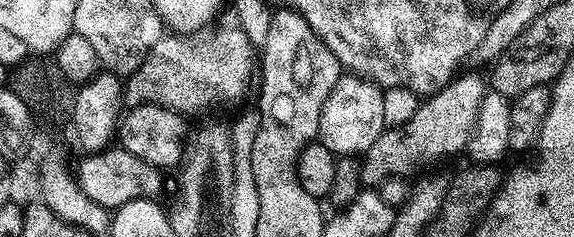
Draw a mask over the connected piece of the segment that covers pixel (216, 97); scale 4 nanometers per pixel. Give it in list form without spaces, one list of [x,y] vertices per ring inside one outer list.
[[[211,24],[191,34],[163,33],[162,38],[156,40],[156,44],[152,44],[148,56],[144,56],[140,68],[136,68],[136,72],[132,72],[125,79],[122,91],[123,103],[127,107],[156,104],[182,115],[194,114],[197,110],[206,110],[209,106],[220,105],[221,102],[240,101],[250,88],[254,48],[239,25],[218,25]]]

